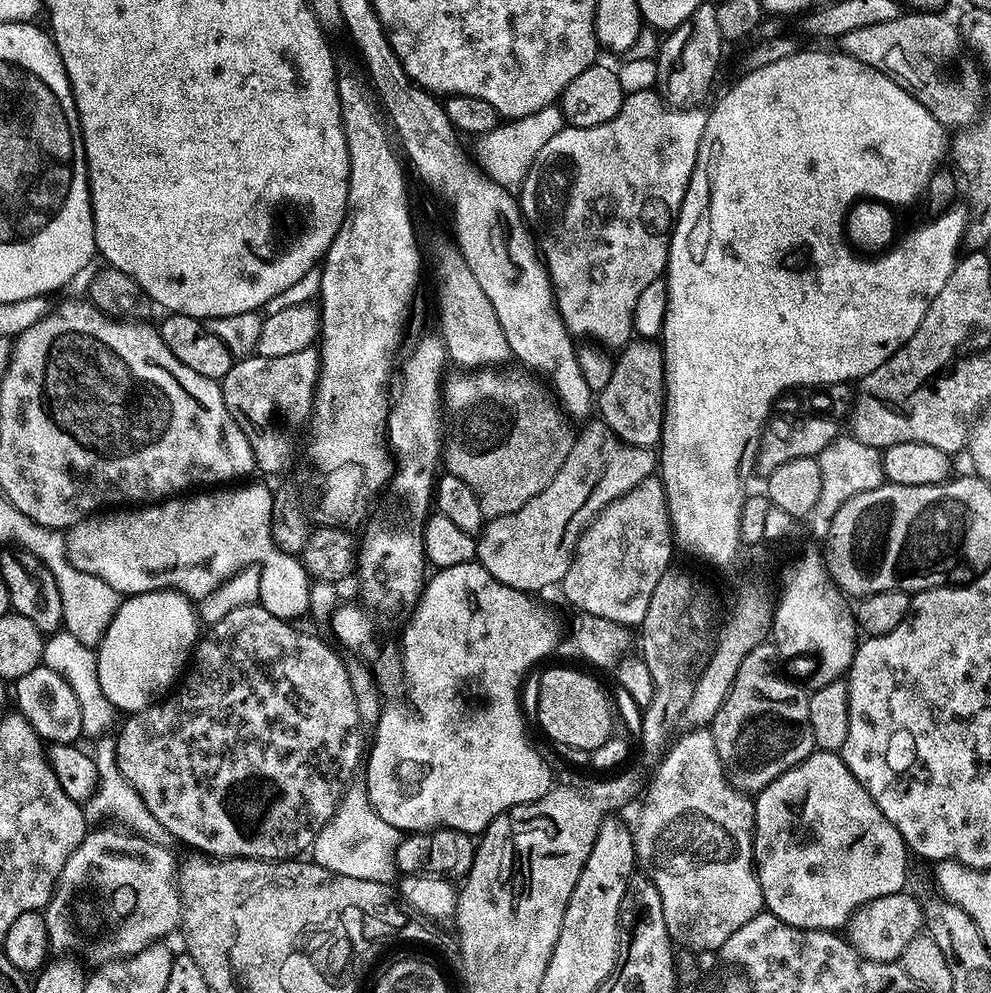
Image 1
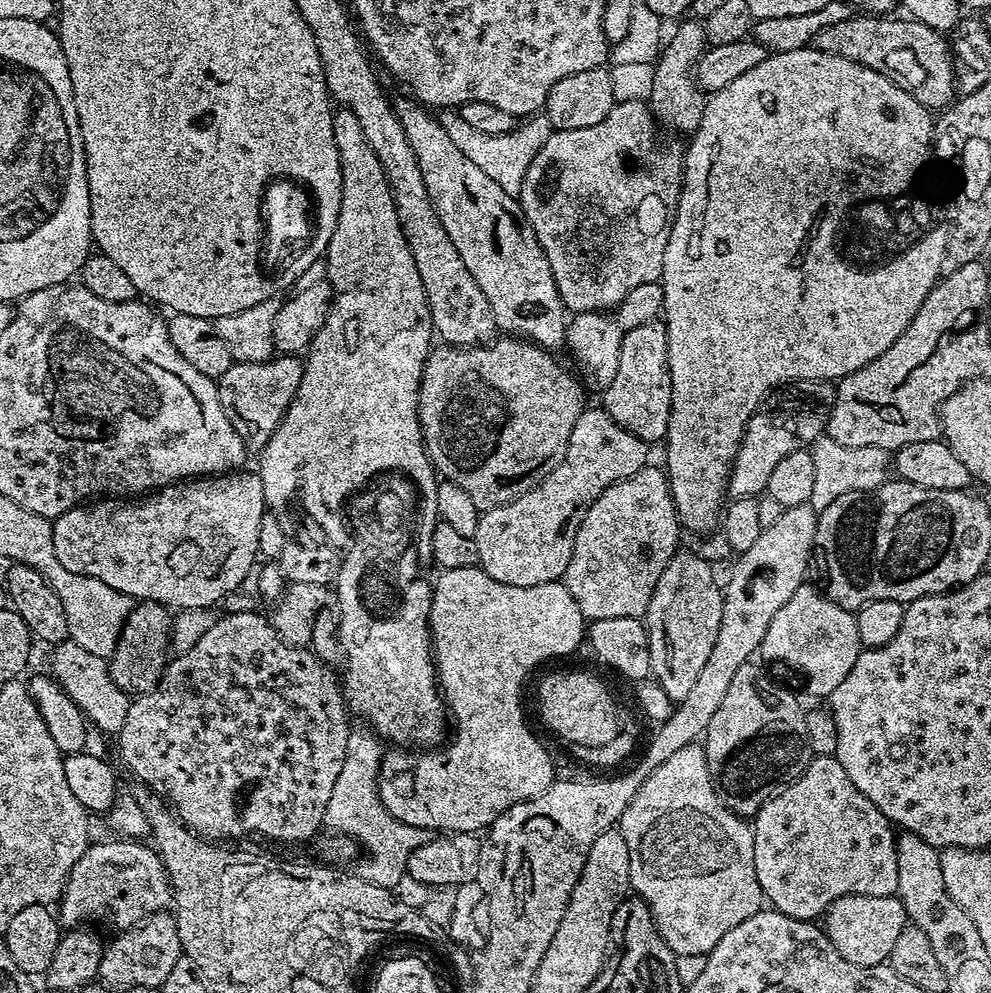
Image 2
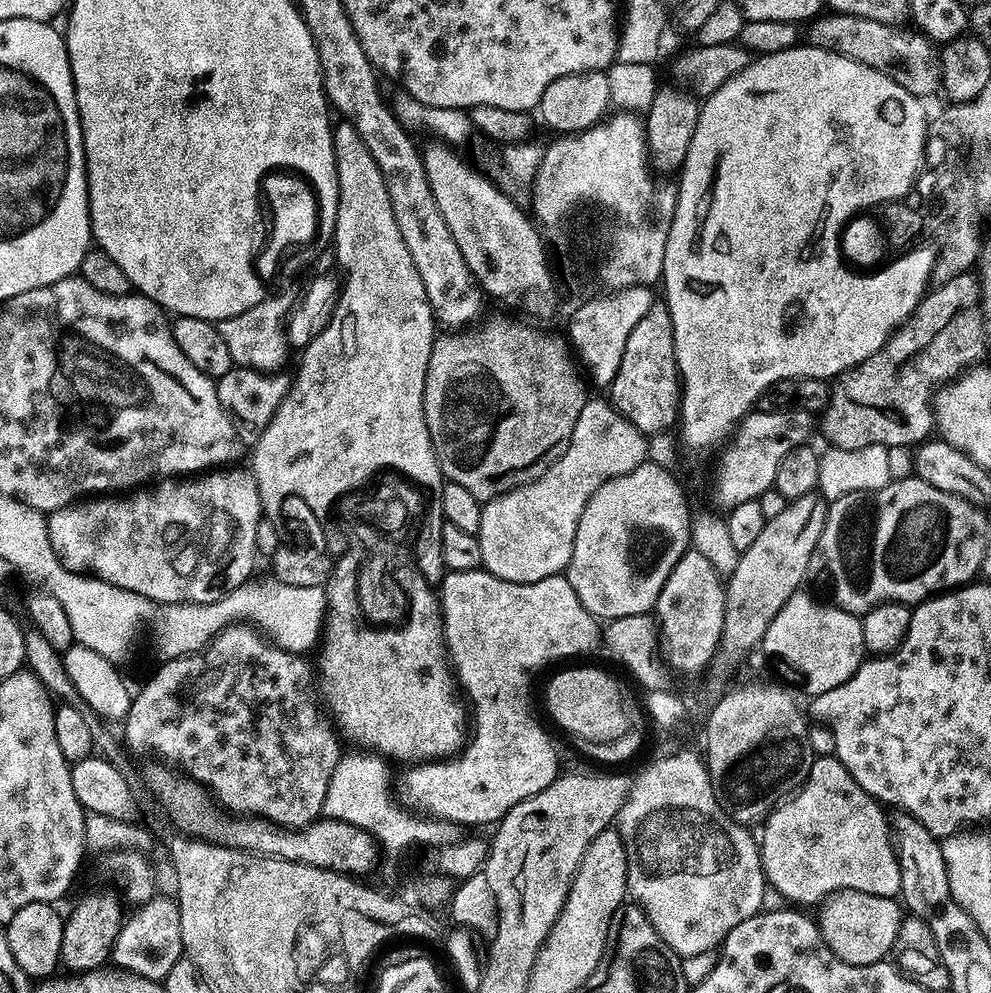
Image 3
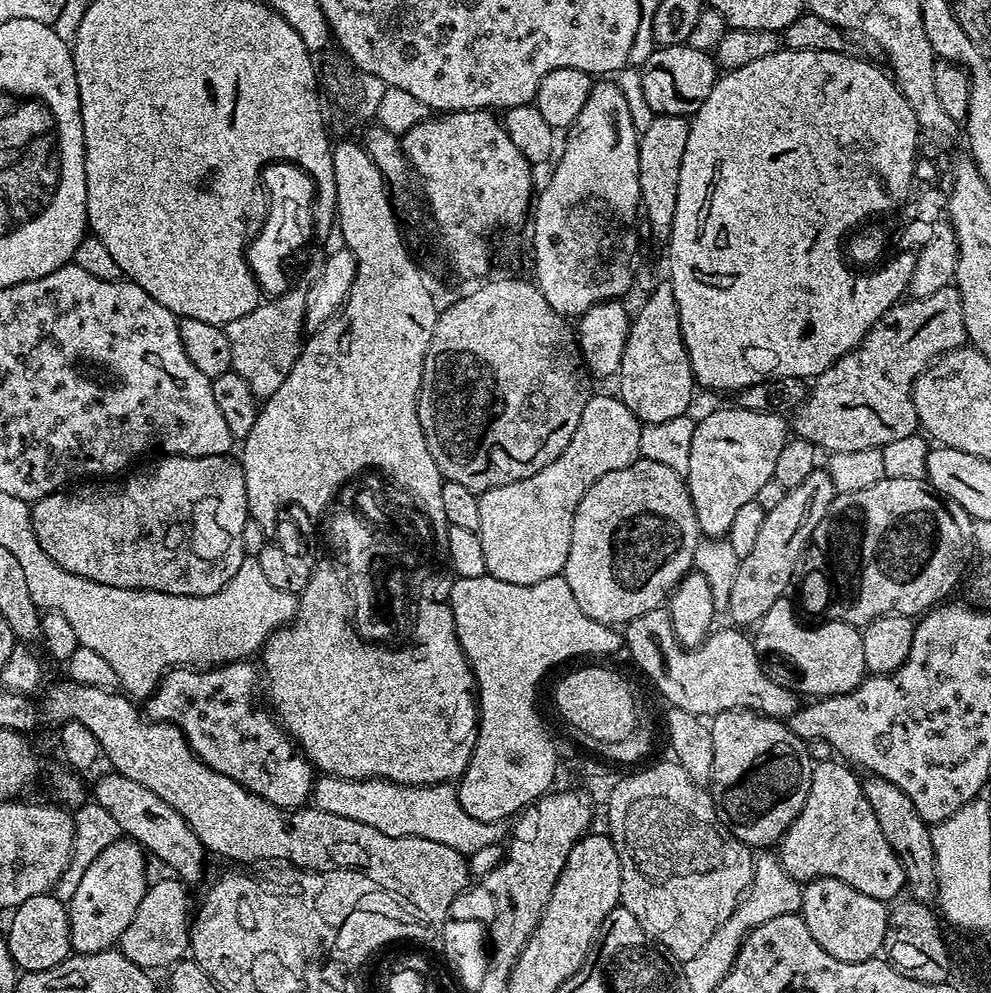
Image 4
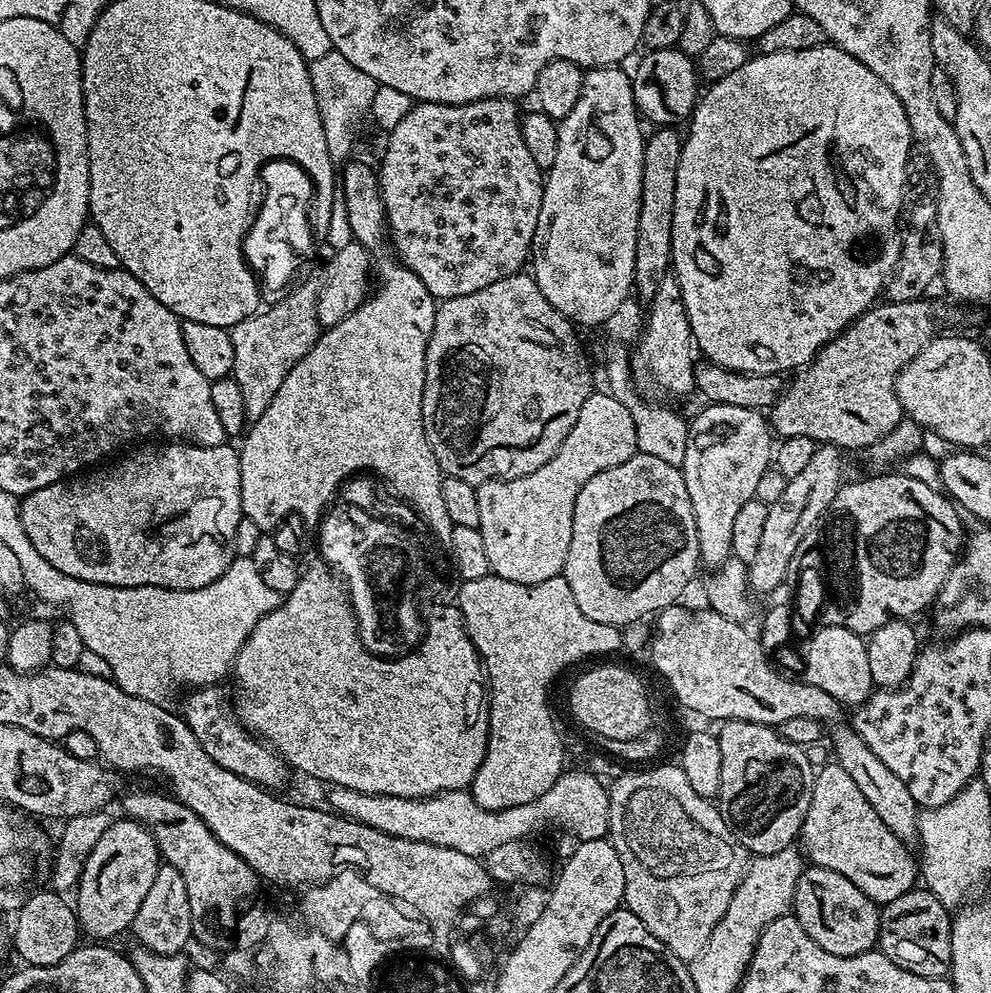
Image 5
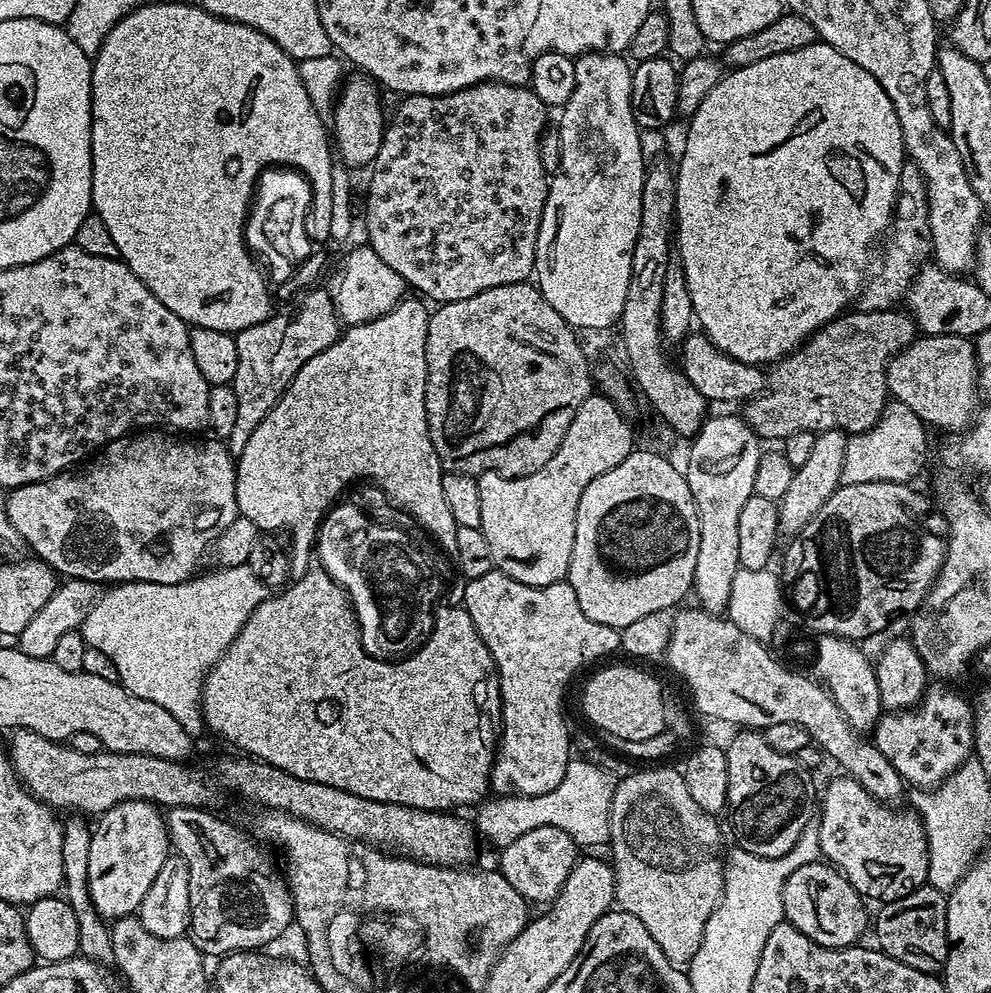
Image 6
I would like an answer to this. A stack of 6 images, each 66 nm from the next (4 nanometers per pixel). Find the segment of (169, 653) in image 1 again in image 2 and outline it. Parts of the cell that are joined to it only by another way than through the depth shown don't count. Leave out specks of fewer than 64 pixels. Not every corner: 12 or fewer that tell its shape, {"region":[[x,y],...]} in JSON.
{"region":[[163,604],[133,607],[110,657],[123,692],[155,688],[170,648]]}

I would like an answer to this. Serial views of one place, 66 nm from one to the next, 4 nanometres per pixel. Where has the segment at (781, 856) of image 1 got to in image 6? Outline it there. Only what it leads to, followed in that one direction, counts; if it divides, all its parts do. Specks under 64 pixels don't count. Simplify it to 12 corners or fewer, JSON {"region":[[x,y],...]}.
{"region":[[847,774],[819,797],[821,857],[869,901],[925,887],[928,839]]}

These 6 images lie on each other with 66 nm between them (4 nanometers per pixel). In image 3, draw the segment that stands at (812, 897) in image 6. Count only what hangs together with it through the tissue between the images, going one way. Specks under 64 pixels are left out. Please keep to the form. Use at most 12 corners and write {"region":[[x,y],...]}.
{"region":[[842,888],[819,905],[842,962],[879,964],[896,947],[902,908]]}

